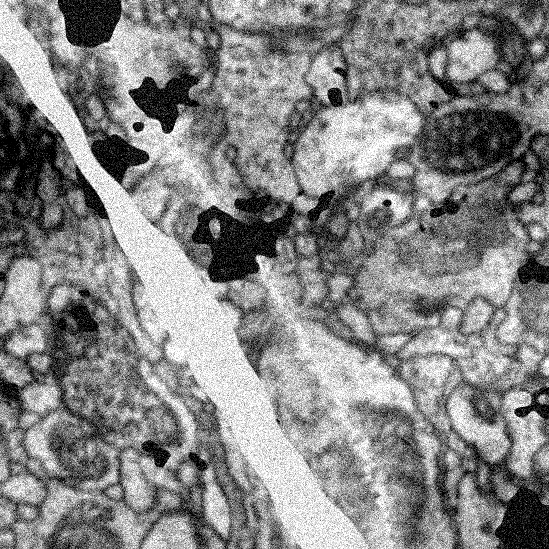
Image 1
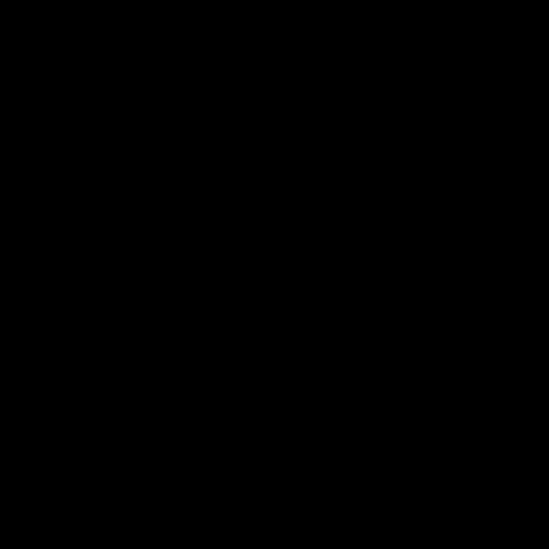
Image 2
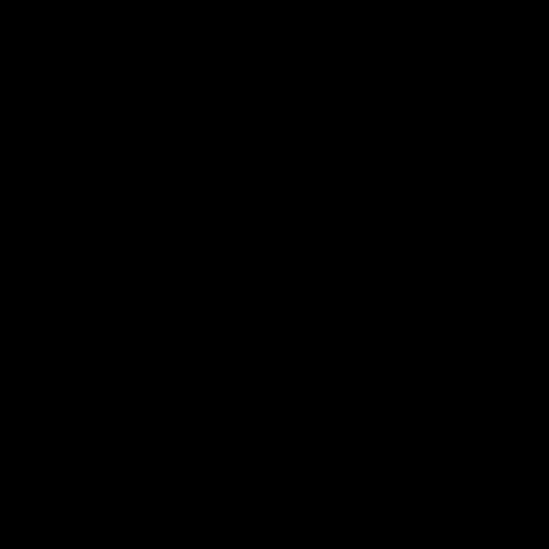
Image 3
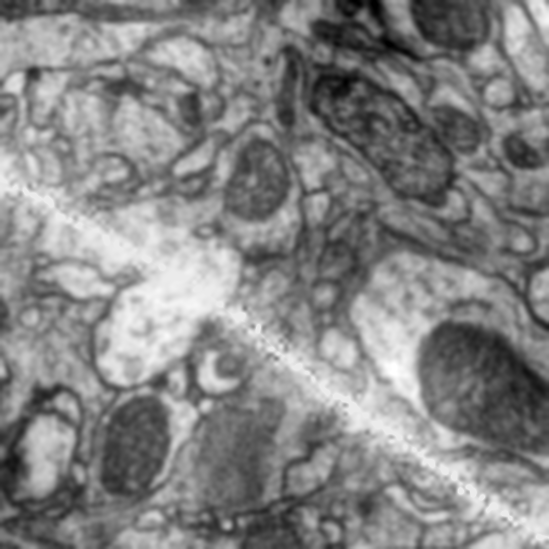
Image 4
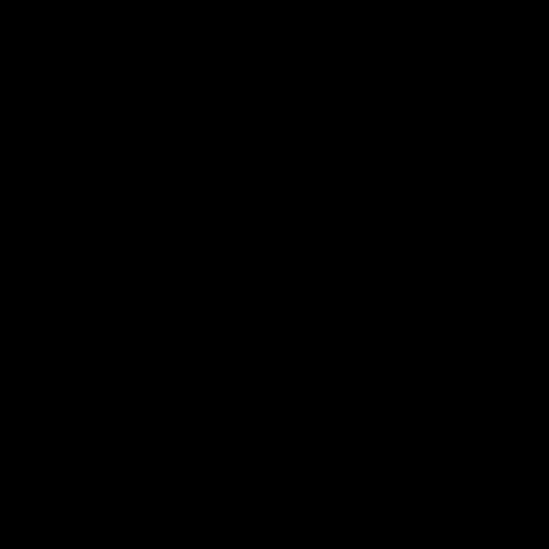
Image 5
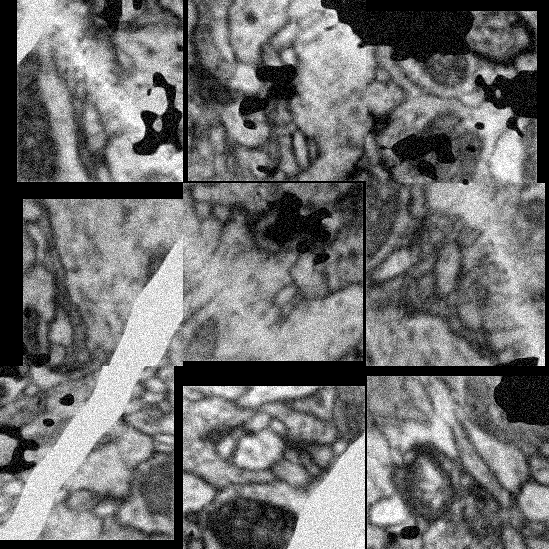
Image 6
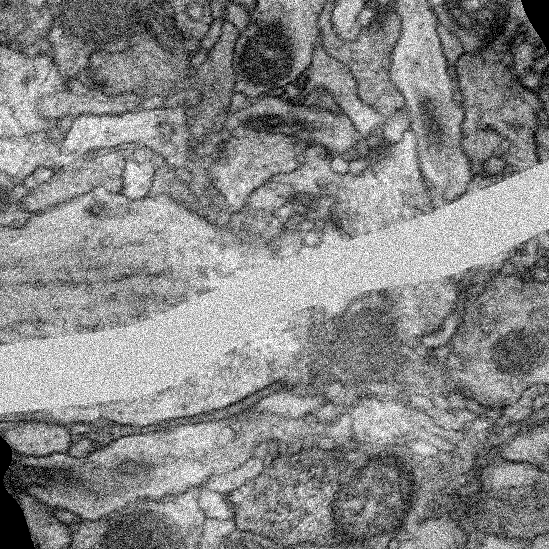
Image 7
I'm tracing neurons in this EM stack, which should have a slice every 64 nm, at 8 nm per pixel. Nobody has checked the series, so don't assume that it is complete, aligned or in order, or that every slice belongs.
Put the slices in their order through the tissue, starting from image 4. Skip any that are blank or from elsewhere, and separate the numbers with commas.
4, 1, 6, 7

